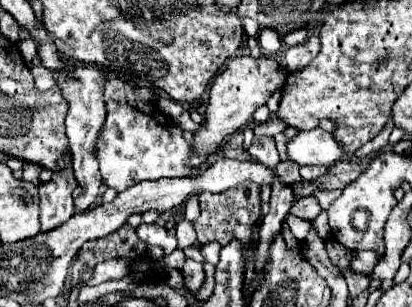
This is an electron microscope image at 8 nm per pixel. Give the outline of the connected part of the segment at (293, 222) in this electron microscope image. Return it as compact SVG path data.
M290 213L288 219L286 219L286 223L288 223L288 227L290 227L290 231L292 231L292 235L296 239L300 239L300 241L306 239L306 235L310 231L310 223L306 219L300 219L300 217L296 217L296 215Z

